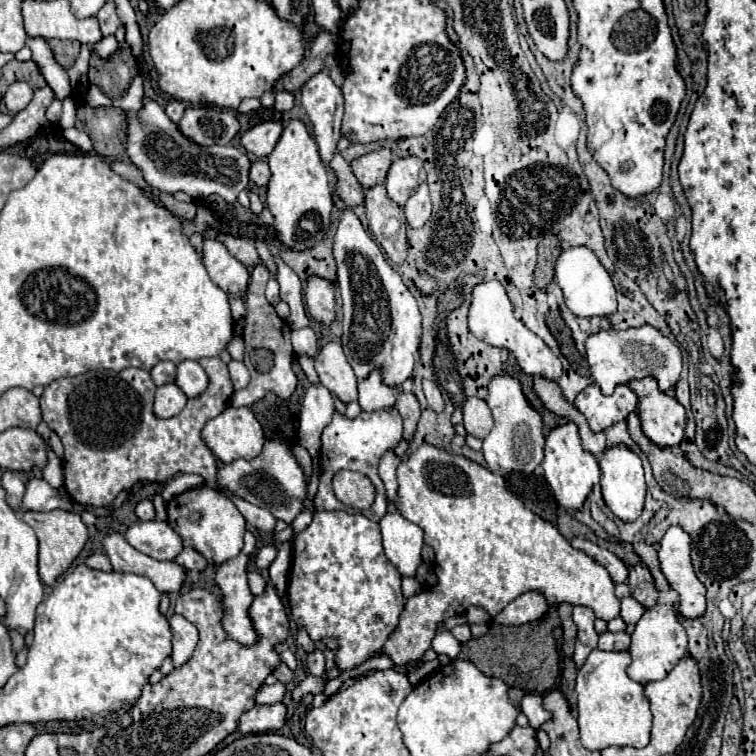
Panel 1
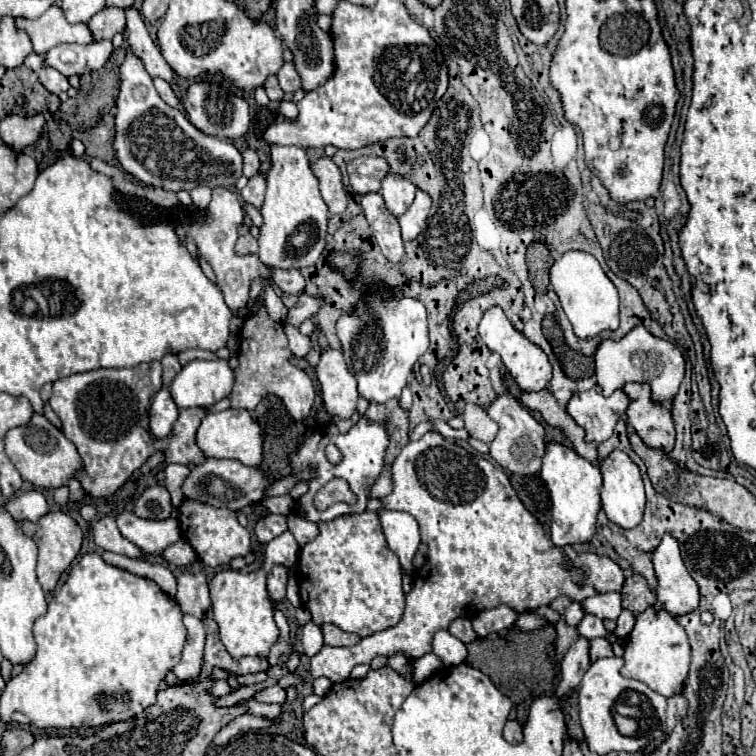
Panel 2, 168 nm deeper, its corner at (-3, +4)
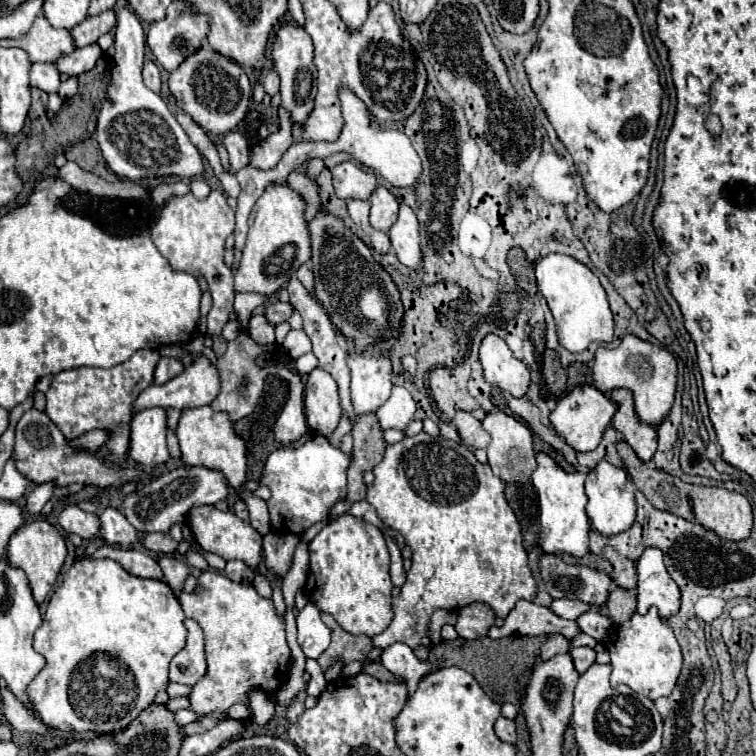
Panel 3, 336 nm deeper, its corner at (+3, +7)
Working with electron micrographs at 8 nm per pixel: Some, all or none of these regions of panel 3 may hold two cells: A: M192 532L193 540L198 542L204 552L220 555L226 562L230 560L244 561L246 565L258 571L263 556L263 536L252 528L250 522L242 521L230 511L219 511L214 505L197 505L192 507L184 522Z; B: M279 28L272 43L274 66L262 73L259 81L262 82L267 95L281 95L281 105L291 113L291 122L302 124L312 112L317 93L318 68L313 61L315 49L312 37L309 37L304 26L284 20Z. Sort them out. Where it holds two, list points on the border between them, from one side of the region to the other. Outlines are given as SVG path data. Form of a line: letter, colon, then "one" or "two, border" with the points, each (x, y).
A: one
B: two, border (274, 68), (279, 77), (279, 93)

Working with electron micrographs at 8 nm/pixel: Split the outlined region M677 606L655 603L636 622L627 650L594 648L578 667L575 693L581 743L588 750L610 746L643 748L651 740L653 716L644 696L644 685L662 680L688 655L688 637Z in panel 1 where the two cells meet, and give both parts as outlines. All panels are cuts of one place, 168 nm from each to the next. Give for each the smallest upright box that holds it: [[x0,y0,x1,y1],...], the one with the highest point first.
[[627,603,688,685],[576,647,653,751]]

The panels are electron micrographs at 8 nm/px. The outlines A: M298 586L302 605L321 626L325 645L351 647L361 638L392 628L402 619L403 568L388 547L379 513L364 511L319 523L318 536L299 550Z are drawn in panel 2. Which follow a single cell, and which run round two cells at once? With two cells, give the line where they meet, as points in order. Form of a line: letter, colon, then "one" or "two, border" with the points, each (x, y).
A: two, border (320, 625), (326, 622), (333, 623), (345, 631), (357, 633), (361, 637)

